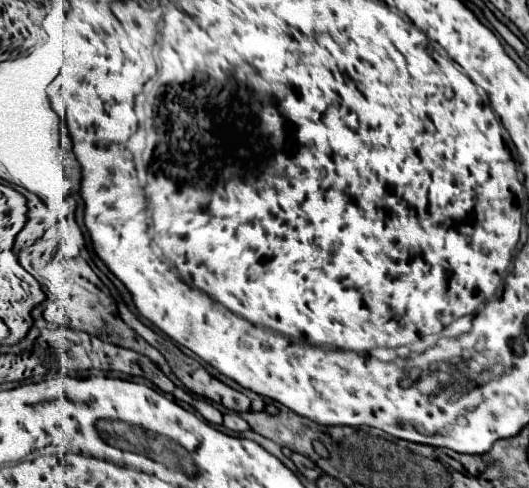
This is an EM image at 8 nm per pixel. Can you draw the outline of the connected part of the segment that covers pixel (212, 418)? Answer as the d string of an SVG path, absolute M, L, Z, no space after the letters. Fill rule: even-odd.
M199 399L199 401L191 401L195 407L197 407L197 411L209 421L209 423L215 423L215 425L221 425L223 423L223 415L221 415L221 411L217 409L217 407L213 407L211 403L207 403L207 401L203 401L203 399Z

